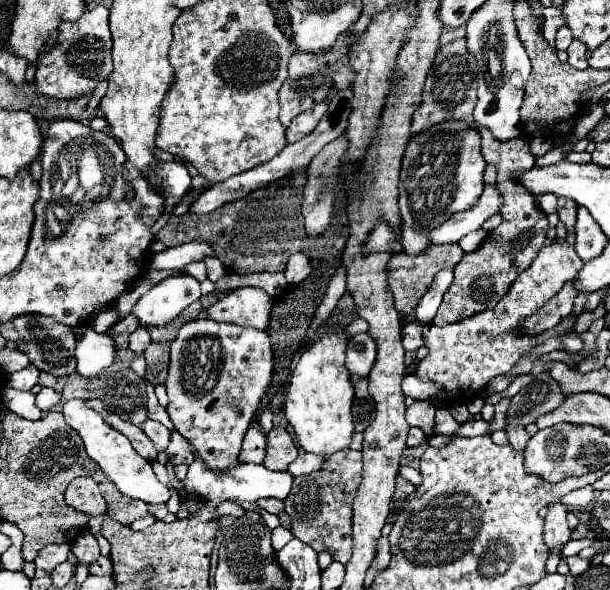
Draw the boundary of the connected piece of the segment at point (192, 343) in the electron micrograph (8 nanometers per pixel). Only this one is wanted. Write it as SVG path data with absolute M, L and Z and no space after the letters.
M193 320L181 326L177 338L171 342L171 362L167 374L167 412L177 432L191 442L207 468L221 472L238 458L244 436L267 390L273 372L273 350L269 336L263 330L243 328L235 324L221 324L213 320Z

